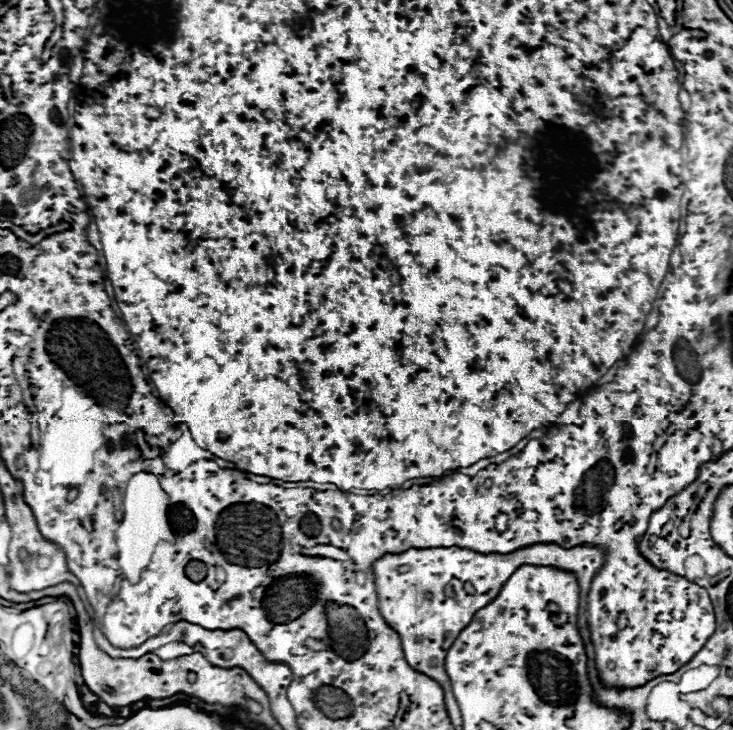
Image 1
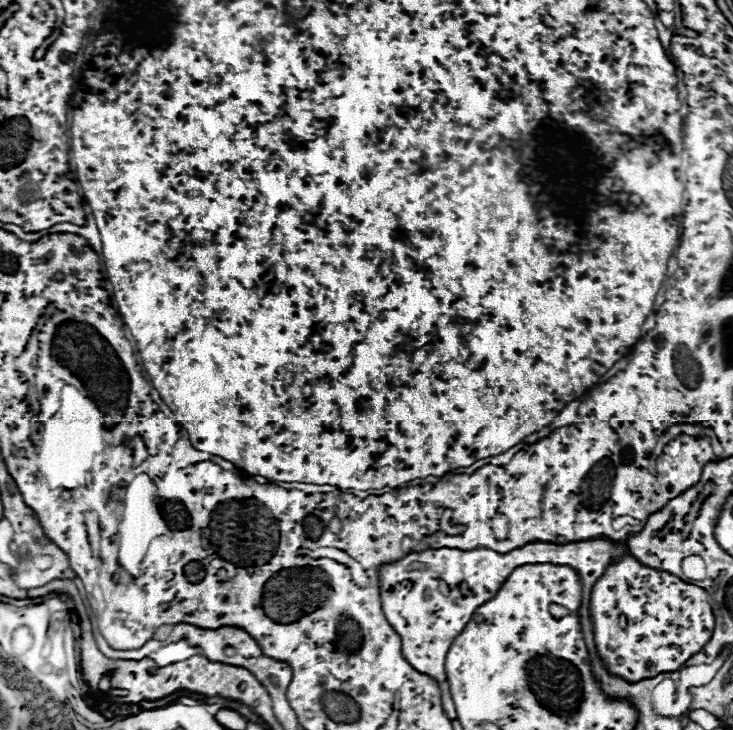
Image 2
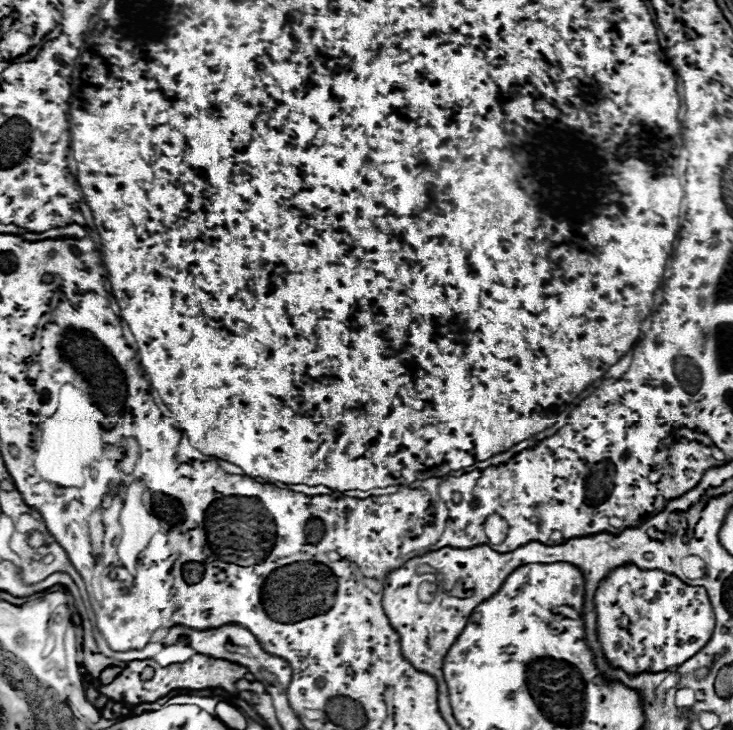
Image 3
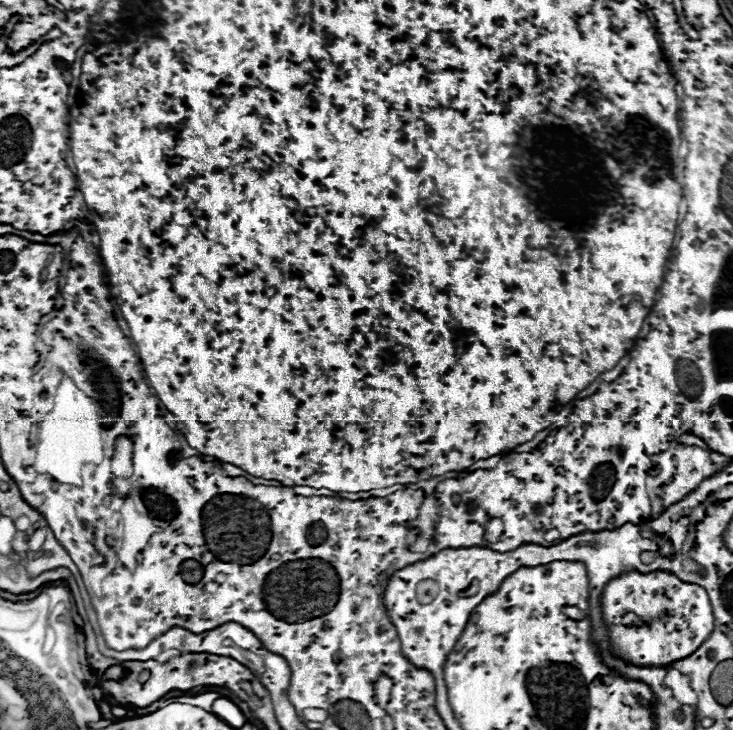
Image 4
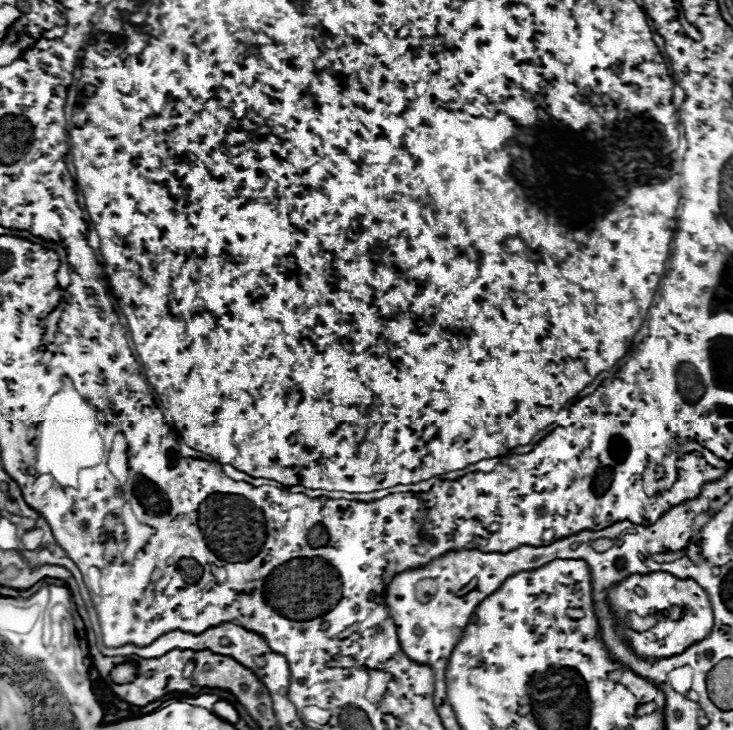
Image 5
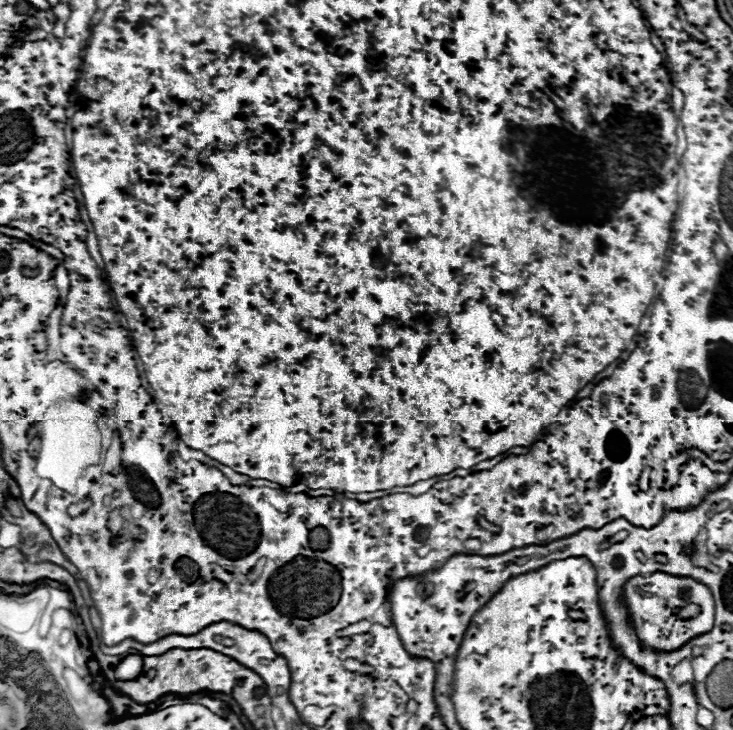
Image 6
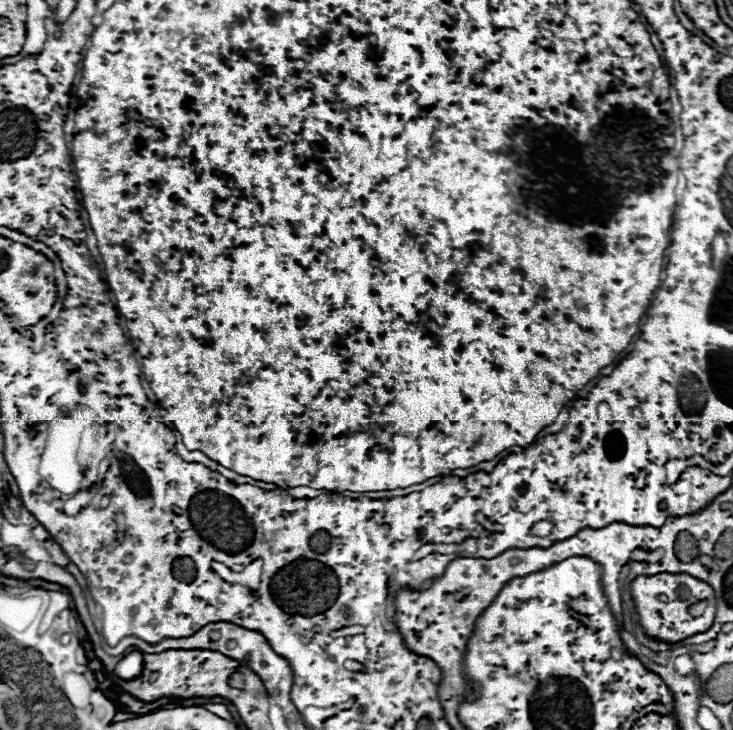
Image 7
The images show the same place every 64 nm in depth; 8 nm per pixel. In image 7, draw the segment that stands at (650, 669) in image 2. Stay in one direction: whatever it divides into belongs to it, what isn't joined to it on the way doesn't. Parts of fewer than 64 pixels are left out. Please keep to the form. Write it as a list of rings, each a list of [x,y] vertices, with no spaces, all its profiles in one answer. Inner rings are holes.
[[[654,574],[654,576],[638,576],[630,584],[632,598],[636,604],[636,612],[640,616],[640,624],[646,634],[654,638],[662,638],[666,642],[680,642],[698,632],[706,632],[716,614],[716,596],[714,590],[704,582],[688,574]],[[700,606],[698,612],[690,612]],[[698,614],[698,616],[696,616]]]

